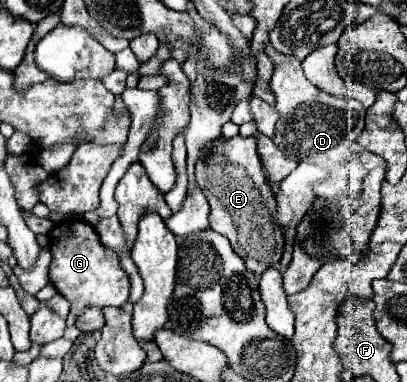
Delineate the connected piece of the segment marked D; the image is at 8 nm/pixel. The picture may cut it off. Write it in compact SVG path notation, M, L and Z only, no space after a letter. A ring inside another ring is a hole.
M271 44L267 46L267 56L275 66L271 90L277 98L275 108L279 110L279 122L275 126L273 142L279 146L279 150L283 150L283 154L287 154L287 158L295 162L315 162L329 170L329 178L315 190L317 196L339 198L345 192L357 196L361 192L363 176L377 166L387 166L377 154L359 150L357 136L363 132L365 126L365 108L357 100L345 100L321 92L305 78L301 60L279 54Z

